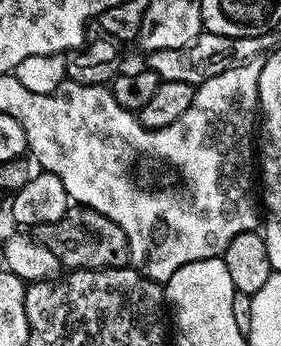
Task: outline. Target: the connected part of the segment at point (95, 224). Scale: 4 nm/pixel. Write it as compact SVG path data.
M71 206L59 223L37 228L36 238L45 247L52 249L52 253L56 253L59 264L66 269L103 271L106 267L125 267L131 262L130 242L124 229L91 207Z

